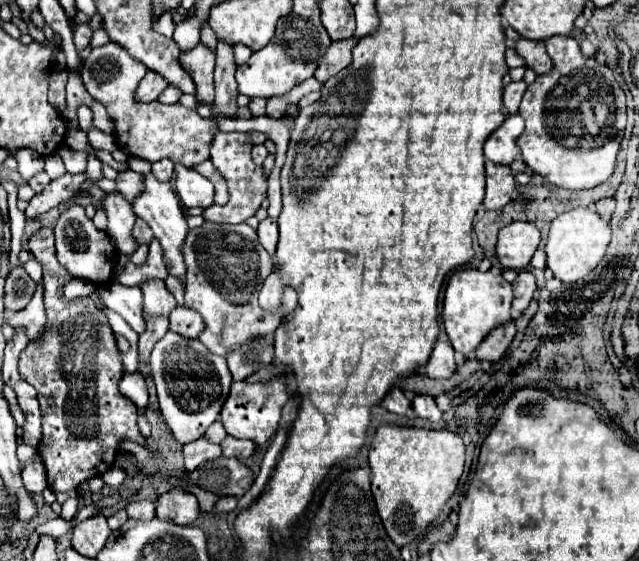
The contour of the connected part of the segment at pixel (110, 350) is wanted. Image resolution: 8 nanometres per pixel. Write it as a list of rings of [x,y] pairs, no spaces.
[[[50,228],[36,232],[28,242],[28,250],[44,268],[46,328],[40,340],[28,342],[22,350],[18,370],[38,392],[42,410],[42,440],[38,444],[38,454],[46,468],[48,488],[54,492],[68,492],[94,476],[108,472],[114,466],[124,440],[146,444],[146,438],[136,426],[136,404],[128,402],[118,390],[124,366],[116,346],[116,334],[112,332],[106,314],[92,298],[72,302],[64,298],[62,282],[58,278],[72,276],[56,260],[54,234]]]

